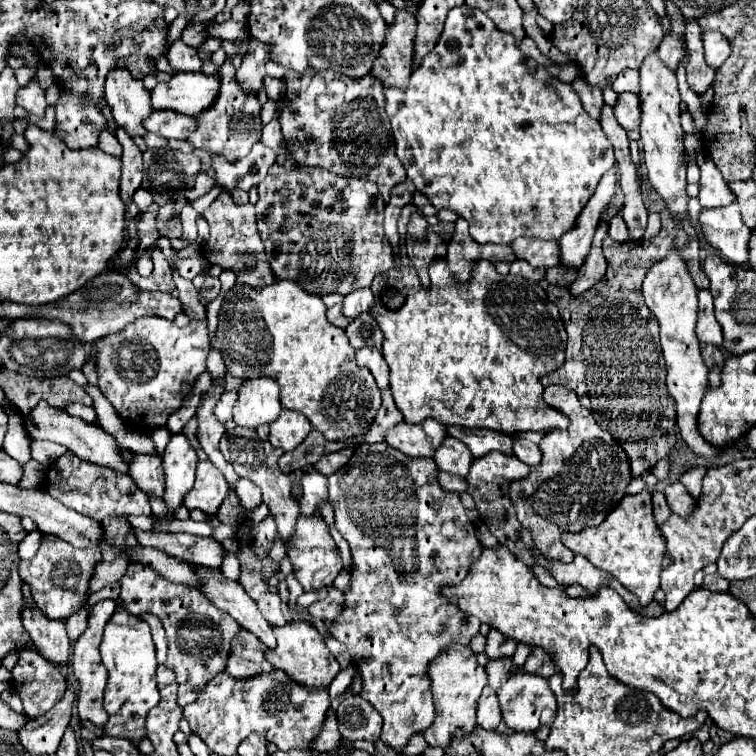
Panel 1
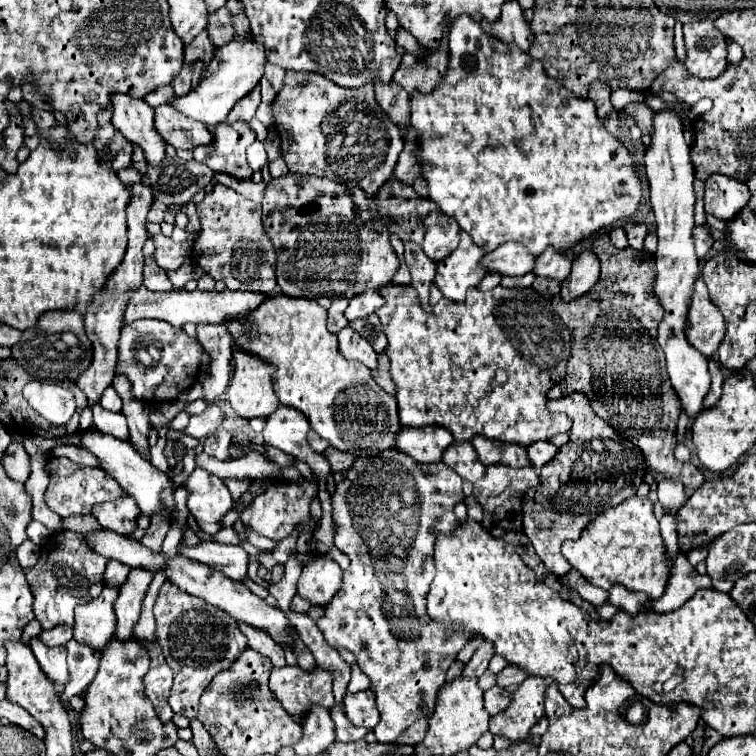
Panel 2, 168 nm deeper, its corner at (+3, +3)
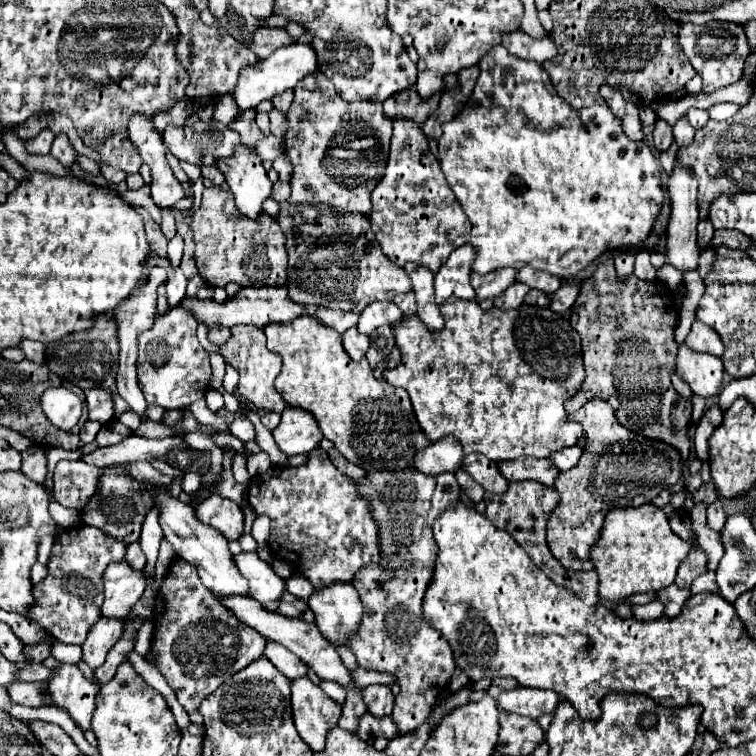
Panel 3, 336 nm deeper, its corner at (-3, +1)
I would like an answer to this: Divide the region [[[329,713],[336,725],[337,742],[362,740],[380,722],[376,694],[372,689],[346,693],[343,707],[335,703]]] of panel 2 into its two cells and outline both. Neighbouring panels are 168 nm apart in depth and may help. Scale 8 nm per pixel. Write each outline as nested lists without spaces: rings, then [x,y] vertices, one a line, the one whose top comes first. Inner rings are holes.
[[[372,689],[362,690],[359,692],[346,693],[343,700],[343,710],[347,720],[353,726],[361,726],[373,729],[380,722],[380,712],[378,711],[376,694]]]
[[[335,703],[335,706],[333,706],[329,713],[334,721],[334,725],[336,725],[337,742],[348,743],[354,742],[355,740],[362,740],[370,732],[369,728],[353,726],[347,720],[343,707],[340,707],[337,703]]]

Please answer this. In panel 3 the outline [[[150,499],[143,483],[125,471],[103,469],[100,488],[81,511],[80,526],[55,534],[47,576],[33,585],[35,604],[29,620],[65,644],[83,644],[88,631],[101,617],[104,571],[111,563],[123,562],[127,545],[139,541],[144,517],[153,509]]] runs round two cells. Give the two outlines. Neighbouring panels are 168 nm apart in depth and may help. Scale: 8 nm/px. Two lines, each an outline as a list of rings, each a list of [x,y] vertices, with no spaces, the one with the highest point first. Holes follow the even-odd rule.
[[[108,467],[103,469],[97,493],[90,499],[85,510],[81,511],[81,522],[99,528],[113,538],[130,545],[139,541],[144,517],[153,509],[150,499],[151,496],[142,482],[138,482],[123,470]]]
[[[86,523],[65,529],[55,534],[55,537],[56,541],[47,564],[47,576],[40,583],[33,585],[35,604],[31,608],[29,620],[34,620],[47,634],[65,644],[81,645],[86,640],[90,628],[101,617],[104,571],[111,563],[124,561],[127,544]]]

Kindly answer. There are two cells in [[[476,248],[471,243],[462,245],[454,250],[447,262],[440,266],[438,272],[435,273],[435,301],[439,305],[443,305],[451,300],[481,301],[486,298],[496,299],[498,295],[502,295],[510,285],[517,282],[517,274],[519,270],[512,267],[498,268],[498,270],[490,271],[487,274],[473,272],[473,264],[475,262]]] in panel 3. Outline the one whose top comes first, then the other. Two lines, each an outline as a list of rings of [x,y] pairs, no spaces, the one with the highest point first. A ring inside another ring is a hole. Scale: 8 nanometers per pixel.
[[[471,243],[454,250],[447,262],[435,273],[435,301],[443,305],[451,300],[475,300],[470,276],[475,262],[476,248]]]
[[[512,267],[498,268],[487,274],[472,271],[470,280],[475,290],[476,301],[496,299],[498,295],[502,295],[510,285],[517,282],[518,272],[519,270]]]

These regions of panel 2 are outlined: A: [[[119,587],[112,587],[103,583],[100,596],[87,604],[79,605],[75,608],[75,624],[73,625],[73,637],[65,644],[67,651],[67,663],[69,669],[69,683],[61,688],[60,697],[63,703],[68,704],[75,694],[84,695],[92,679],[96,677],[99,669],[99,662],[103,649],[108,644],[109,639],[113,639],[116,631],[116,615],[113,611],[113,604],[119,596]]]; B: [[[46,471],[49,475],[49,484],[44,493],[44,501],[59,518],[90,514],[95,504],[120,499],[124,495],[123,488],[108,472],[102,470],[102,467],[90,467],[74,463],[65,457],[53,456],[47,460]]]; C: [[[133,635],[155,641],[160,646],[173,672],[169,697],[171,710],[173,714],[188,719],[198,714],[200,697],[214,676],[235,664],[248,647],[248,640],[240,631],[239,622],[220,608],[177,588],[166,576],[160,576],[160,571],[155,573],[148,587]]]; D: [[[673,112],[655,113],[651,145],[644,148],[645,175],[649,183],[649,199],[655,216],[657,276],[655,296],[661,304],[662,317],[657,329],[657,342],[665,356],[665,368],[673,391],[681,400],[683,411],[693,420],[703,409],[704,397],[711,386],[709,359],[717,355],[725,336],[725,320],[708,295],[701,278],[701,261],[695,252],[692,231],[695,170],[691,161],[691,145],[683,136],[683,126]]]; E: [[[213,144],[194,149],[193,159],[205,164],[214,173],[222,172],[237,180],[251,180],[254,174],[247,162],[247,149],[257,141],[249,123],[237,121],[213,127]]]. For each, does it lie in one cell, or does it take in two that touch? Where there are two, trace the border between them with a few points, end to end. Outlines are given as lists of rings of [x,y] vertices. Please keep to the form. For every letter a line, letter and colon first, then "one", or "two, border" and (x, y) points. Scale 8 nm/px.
A: two, border (72, 637), (81, 643), (102, 649)
B: one
C: two, border (167, 579), (160, 586), (153, 603), (153, 633), (155, 640)
D: two, border (699, 274), (695, 278), (691, 290), (684, 318), (683, 334), (697, 350), (709, 358)
E: one

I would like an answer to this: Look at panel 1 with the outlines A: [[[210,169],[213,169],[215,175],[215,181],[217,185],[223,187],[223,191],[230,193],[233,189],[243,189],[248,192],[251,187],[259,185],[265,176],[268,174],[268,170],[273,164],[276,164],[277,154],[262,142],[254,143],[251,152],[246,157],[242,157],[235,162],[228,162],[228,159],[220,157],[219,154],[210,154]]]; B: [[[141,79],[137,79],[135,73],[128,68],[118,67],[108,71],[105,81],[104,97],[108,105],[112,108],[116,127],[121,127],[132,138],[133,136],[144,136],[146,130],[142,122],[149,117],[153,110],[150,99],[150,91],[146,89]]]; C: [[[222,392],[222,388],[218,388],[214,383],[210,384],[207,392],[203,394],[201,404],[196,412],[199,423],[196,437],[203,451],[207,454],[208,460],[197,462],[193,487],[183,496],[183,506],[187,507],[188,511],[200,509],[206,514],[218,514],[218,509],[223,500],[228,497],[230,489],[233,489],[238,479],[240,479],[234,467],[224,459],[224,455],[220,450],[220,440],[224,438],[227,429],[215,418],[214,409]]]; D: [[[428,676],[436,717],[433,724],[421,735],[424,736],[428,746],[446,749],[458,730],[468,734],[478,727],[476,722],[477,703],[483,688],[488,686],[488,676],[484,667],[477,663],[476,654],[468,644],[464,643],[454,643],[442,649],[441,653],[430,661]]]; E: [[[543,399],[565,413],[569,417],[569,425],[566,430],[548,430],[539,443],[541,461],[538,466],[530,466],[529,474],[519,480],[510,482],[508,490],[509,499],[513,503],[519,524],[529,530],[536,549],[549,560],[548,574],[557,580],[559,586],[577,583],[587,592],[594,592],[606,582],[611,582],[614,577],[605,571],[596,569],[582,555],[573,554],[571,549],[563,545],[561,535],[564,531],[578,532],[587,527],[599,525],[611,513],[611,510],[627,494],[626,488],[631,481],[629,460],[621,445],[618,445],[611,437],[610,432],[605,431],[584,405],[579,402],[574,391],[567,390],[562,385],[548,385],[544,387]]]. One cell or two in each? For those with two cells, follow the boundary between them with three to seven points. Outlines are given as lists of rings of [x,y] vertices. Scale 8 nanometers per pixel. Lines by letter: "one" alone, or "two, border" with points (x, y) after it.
A: one
B: one
C: two, border (207, 460), (221, 473), (231, 488)
D: one
E: two, border (575, 554), (569, 562), (561, 562), (557, 559), (549, 560)

